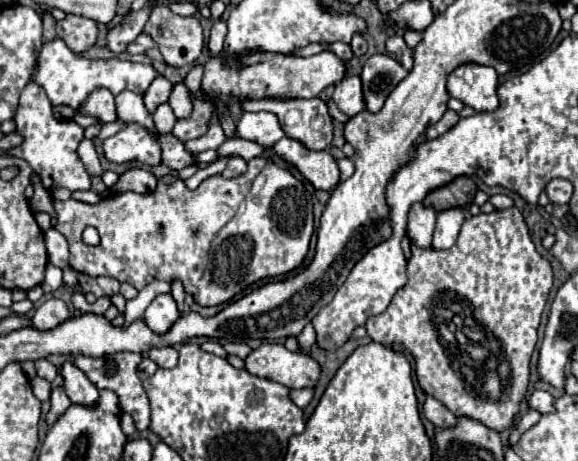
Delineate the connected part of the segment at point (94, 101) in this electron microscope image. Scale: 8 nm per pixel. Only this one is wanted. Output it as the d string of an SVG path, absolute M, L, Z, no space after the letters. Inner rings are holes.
M97 88L95 92L91 92L85 98L85 104L81 104L81 108L77 108L77 112L93 116L101 122L115 122L117 120L115 96L107 88Z

